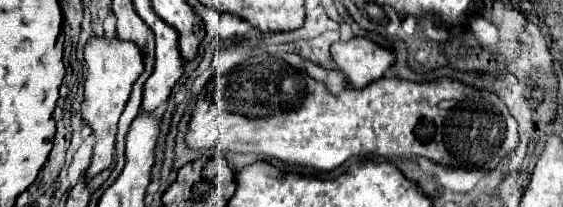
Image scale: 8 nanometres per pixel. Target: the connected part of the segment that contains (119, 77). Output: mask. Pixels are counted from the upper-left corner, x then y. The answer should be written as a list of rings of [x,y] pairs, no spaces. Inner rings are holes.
[[[94,36],[86,42],[84,60],[88,64],[88,76],[86,76],[86,82],[84,82],[84,102],[82,102],[80,108],[82,108],[84,120],[92,126],[92,130],[98,138],[96,146],[94,146],[94,156],[92,156],[92,162],[90,162],[90,168],[86,170],[86,174],[88,174],[88,178],[92,178],[106,168],[100,174],[100,178],[104,182],[114,168],[110,164],[112,164],[112,158],[114,158],[114,140],[116,140],[118,118],[124,110],[124,102],[128,100],[132,84],[136,82],[136,78],[144,70],[144,62],[142,62],[142,52],[134,42],[126,42],[126,40],[120,40],[120,38],[106,40],[104,36]]]

